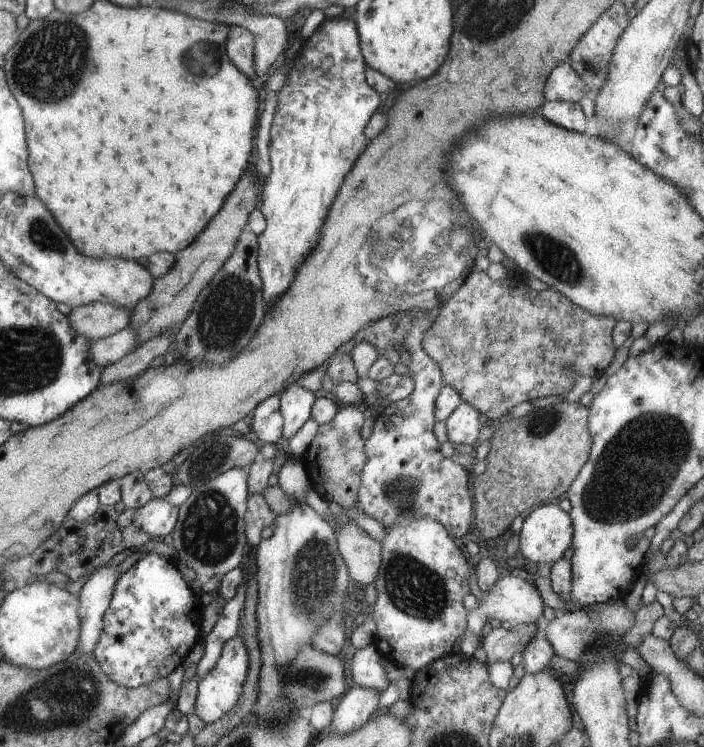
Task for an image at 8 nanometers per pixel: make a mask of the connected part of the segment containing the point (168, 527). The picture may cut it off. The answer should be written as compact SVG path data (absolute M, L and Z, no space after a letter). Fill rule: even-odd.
M153 497L133 512L131 523L135 528L147 533L150 538L164 537L171 533L177 518L177 506L171 506L165 500Z

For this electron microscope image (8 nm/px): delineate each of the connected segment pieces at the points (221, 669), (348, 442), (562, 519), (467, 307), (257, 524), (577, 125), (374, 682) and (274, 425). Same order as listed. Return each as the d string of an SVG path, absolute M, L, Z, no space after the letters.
M235 634L222 645L222 652L215 666L205 674L205 678L199 680L196 685L195 704L193 704L193 714L205 723L213 723L215 720L225 716L239 700L241 696L243 682L247 676L249 666L249 656L245 650L245 644L239 634Z
M339 405L337 414L329 422L318 426L317 434L313 436L301 459L315 494L325 502L335 502L342 511L357 502L361 470L365 462L364 441L360 437L360 430L366 415L366 412L361 412L353 405Z
M543 504L531 510L523 520L523 526L519 530L519 550L525 559L539 563L555 563L563 557L563 553L572 542L572 524L567 513L559 508L558 504Z
M472 268L463 280L463 283L456 289L456 292L439 308L432 320L432 324L421 334L421 348L429 359L432 359L438 366L443 385L451 386L457 394L460 394L460 400L475 408L477 413L484 415L491 422L500 421L507 417L507 412L513 406L521 402L530 402L537 398L543 398L550 395L563 395L571 391L575 384L575 377L599 377L608 367L613 359L616 350L612 342L612 330L619 320L608 315L593 315L583 308L572 304L565 296L562 296L552 287L536 292L531 290L525 283L525 273L518 271L504 278L503 280L492 281L486 272Z
M263 491L257 494L248 494L246 510L243 516L245 526L245 537L251 546L257 546L261 540L261 531L271 527L275 514L269 510L267 502L263 500Z
M549 101L541 106L541 115L560 128L583 133L585 120L580 106L570 101Z
M372 644L355 651L351 658L351 680L355 687L371 688L377 692L387 688L390 682L379 664L381 658Z
M272 395L253 408L248 427L261 442L274 444L281 437L283 420L279 406L280 398Z

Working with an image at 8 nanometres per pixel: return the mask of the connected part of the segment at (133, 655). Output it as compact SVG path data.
M153 553L145 554L117 578L108 608L102 617L100 638L91 654L103 675L118 687L133 689L166 678L199 642L203 609L198 592L189 590L174 561Z

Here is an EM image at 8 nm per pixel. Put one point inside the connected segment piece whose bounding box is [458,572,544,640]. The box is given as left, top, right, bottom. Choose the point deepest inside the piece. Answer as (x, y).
(511, 599)

